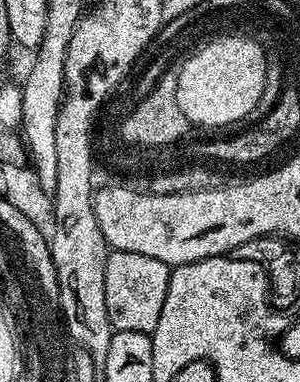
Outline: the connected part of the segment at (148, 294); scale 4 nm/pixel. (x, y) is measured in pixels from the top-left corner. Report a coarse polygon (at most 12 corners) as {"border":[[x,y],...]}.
{"border":[[126,254],[107,259],[111,329],[153,333],[171,265]]}

